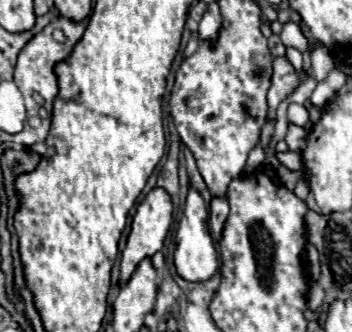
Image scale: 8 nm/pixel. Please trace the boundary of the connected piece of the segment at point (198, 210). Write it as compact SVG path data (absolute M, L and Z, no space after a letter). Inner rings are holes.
M190 189L188 199L186 199L186 209L184 217L180 219L180 227L176 233L176 251L174 251L174 265L176 271L182 279L198 283L198 281L208 281L214 277L214 273L220 269L218 263L218 253L214 249L214 241L208 231L208 211L204 205L204 199L196 189Z

